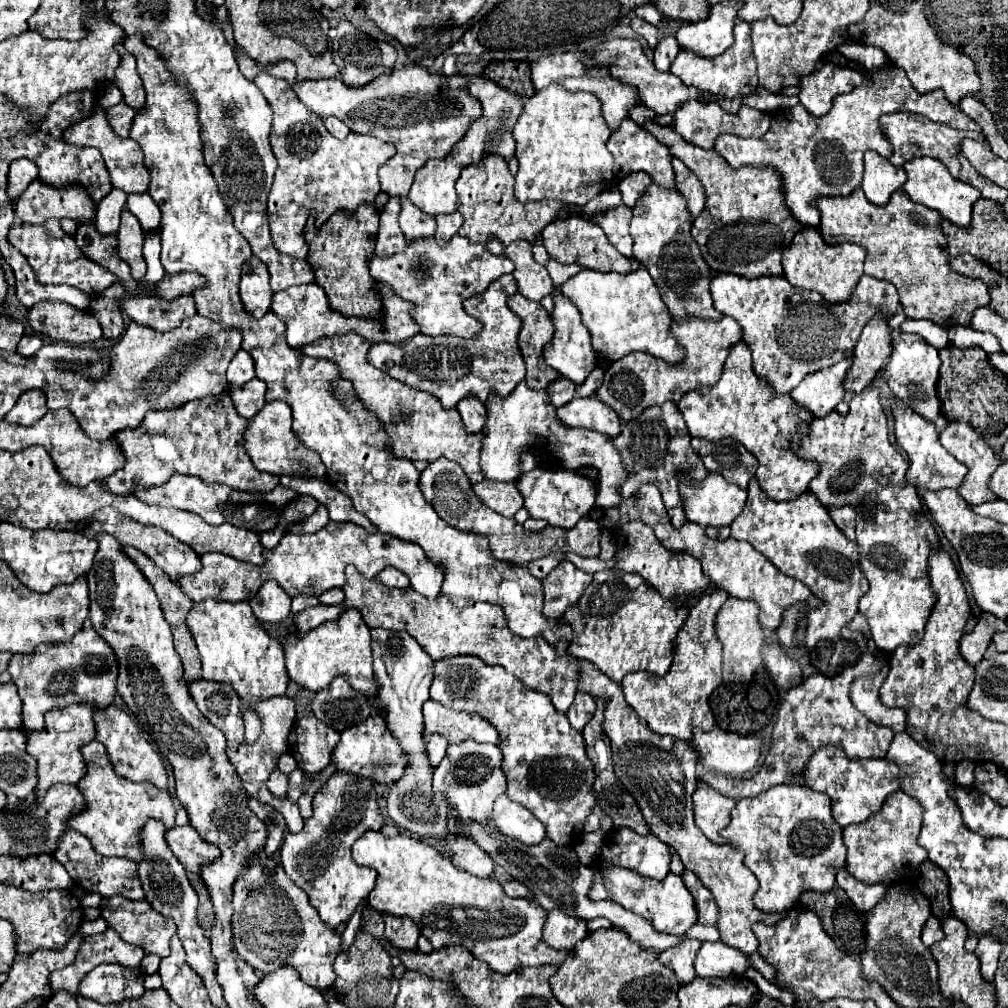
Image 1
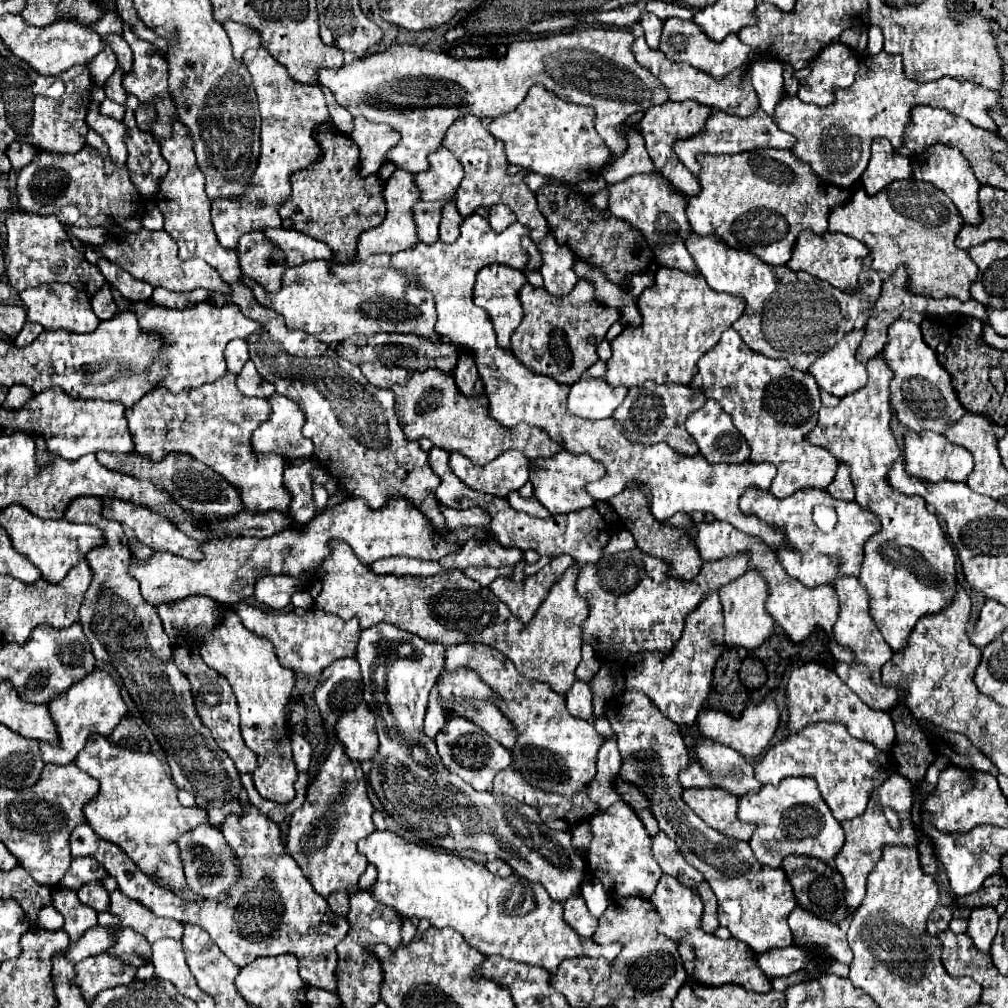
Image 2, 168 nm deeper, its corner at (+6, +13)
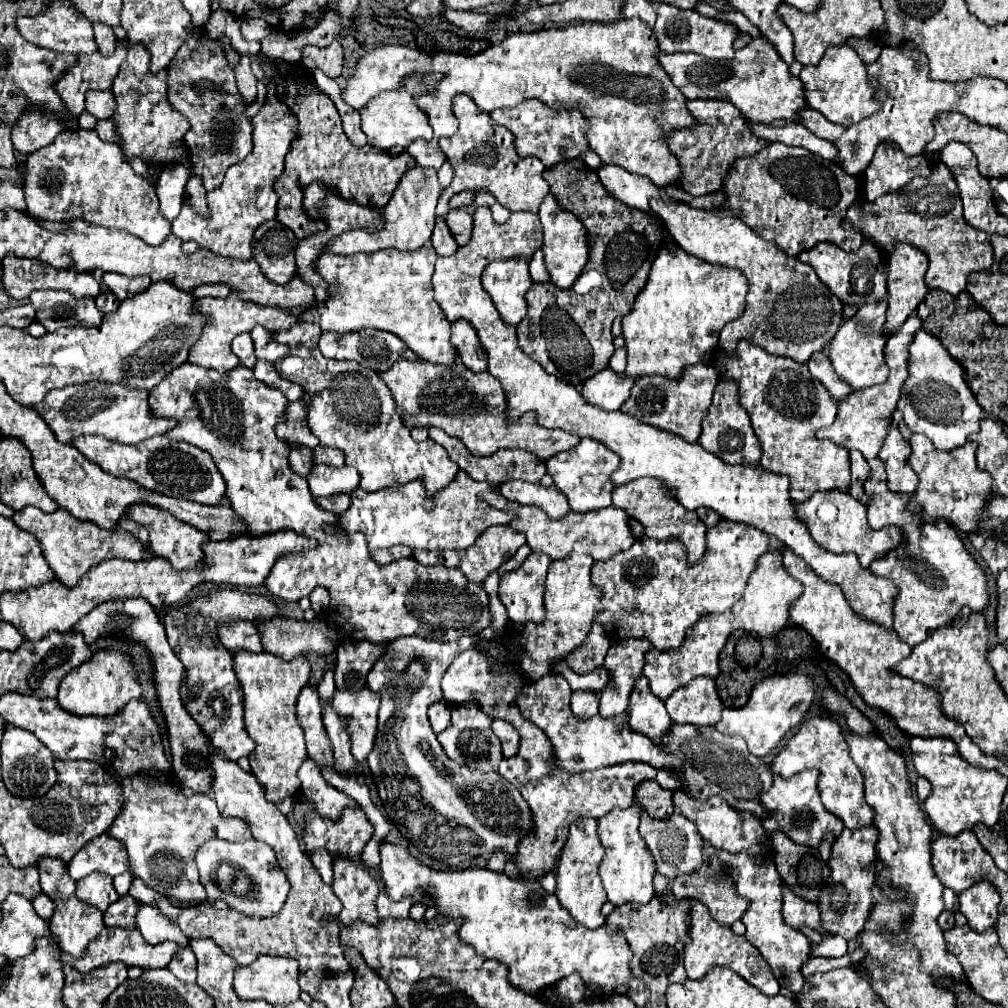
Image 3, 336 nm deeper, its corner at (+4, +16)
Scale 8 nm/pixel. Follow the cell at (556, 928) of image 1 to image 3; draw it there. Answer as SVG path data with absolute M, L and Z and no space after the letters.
M579 818L569 828L567 842L561 850L561 858L557 862L557 898L565 906L565 910L571 914L571 918L585 926L585 928L599 928L605 924L605 918L601 914L601 906L607 902L607 894L603 892L603 884L599 878L599 864L603 860L603 844L597 834L597 820L595 818Z

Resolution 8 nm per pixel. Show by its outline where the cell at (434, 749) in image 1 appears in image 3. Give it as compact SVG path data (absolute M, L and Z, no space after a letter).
M439 702L429 708L429 720L431 720L435 734L441 734L449 726L449 712L451 712L451 708L447 702Z

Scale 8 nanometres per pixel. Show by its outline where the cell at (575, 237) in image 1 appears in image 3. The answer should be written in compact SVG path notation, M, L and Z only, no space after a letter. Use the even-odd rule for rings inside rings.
M579 160L555 164L555 168L547 168L543 172L543 178L549 182L559 204L579 216L579 220L585 224L591 236L589 254L593 264L595 256L603 256L603 260L597 260L601 274L605 274L605 254L611 244L611 280L603 280L599 290L591 290L583 296L575 294L571 288L563 290L551 282L533 284L525 296L529 312L517 326L517 338L523 352L537 360L549 374L555 374L559 380L577 386L595 372L607 368L609 358L615 352L611 324L617 316L631 312L635 296L645 286L651 262L663 244L663 222L647 212L619 204L619 200L615 200L615 196L603 188L597 172L591 172L587 164L583 166ZM581 334L585 336L587 344L581 344ZM545 352L551 364L545 362Z

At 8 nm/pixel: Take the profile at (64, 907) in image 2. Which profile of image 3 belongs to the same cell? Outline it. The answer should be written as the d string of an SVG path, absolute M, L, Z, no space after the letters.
M43 858L37 864L39 870L39 884L43 894L47 894L53 902L55 902L55 912L51 916L51 930L59 942L59 948L75 958L83 956L87 944L91 940L95 940L95 936L99 936L99 932L105 928L103 924L103 912L99 912L99 908L77 900L75 896L75 880L71 880L67 864L63 864L63 860L55 860L55 858Z

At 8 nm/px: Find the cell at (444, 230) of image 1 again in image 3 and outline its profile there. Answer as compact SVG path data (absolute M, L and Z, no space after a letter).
M463 208L451 210L451 212L447 214L445 222L447 222L447 226L451 228L451 234L453 234L453 238L457 240L459 246L469 244L469 240L471 240L471 230L473 230L473 218L471 218L471 214L469 214L467 210L463 210Z

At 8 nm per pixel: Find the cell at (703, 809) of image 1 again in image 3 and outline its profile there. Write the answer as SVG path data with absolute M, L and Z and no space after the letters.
M677 790L673 794L673 804L675 808L691 822L697 824L699 834L705 842L709 842L709 846L725 850L729 854L739 854L739 852L749 852L751 856L759 856L763 854L763 848L767 844L767 832L763 830L763 824L759 818L751 816L749 812L739 812L735 808L731 808L723 798L719 796L711 796L709 800L695 800L691 798L687 792Z

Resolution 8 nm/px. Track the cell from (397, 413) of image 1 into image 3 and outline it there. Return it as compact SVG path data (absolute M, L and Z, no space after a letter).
M401 358L387 372L383 372L381 378L389 386L397 412L407 428L437 426L449 436L459 438L473 456L491 456L503 448L521 448L539 456L541 460L549 460L559 452L571 450L581 440L579 436L563 430L543 428L535 416L531 416L531 412L521 416L517 422L509 422L505 414L507 402L499 380L495 380L489 372L475 374L459 360L443 366Z

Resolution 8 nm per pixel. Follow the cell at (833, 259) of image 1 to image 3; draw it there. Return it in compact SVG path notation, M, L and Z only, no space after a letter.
M821 242L817 244L813 250L807 250L799 256L803 262L807 262L809 266L813 266L813 270L817 272L819 280L831 290L833 296L837 296L843 304L871 304L877 300L883 300L887 296L887 276L883 272L883 262L881 262L881 254L873 244L863 244L859 248L859 252L843 252L841 248L837 248L835 244L829 242Z

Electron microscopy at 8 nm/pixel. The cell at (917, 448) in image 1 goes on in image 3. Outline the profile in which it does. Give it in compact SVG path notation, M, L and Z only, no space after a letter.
M913 434L909 444L911 444L911 456L907 464L919 478L917 490L913 492L907 506L909 512L923 516L923 520L929 522L947 520L951 522L951 526L959 528L965 534L977 532L979 516L995 494L993 494L991 476L987 472L981 472L975 464L975 450L977 450L975 442L965 442L955 450L941 452L923 434Z

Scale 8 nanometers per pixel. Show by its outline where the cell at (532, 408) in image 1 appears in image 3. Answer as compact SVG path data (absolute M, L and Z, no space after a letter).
M481 206L473 214L471 242L459 248L453 256L439 256L433 274L435 302L445 312L447 320L455 322L457 318L465 318L477 330L479 340L489 354L489 372L501 382L507 394L507 420L515 422L525 412L537 412L537 422L545 428L561 428L579 438L601 440L601 444L621 456L621 466L611 476L615 486L627 484L641 476L651 476L663 480L667 490L677 492L677 500L687 510L707 506L721 518L749 524L767 534L773 534L779 542L787 544L795 552L795 556L803 558L817 576L827 582L839 584L847 602L859 616L891 628L893 602L899 594L895 582L875 576L873 572L863 568L855 554L833 554L821 548L811 538L807 524L801 522L795 512L795 504L789 496L787 476L771 474L763 468L727 464L719 460L719 456L703 450L697 442L691 444L677 434L663 432L633 416L627 416L621 410L607 412L603 408L593 408L593 404L587 404L583 400L583 394L575 386L559 380L553 374L547 374L539 362L535 362L519 348L517 328L503 324L497 308L491 304L481 286L481 274L483 268L495 260L509 260L515 256L525 256L527 260L531 260L533 252L541 244L543 232L537 214L513 212L505 224L497 224L491 216L491 210L487 206Z

